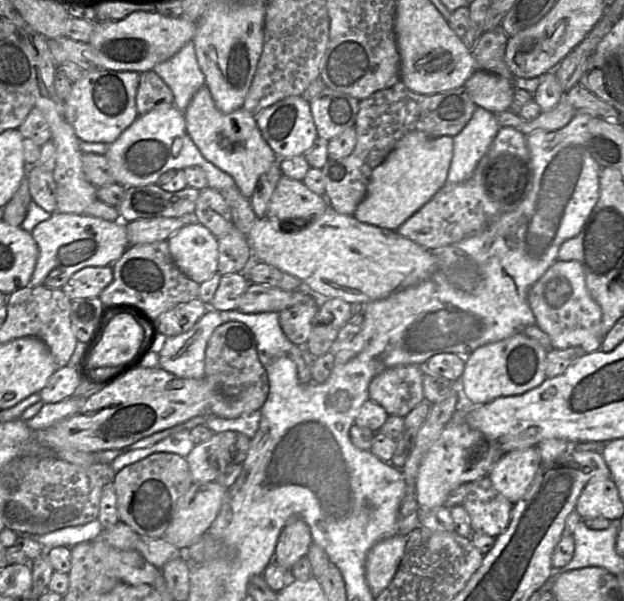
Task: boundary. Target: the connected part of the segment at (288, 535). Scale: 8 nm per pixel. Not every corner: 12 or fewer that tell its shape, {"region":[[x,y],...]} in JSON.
{"region":[[292,518],[273,560],[291,571],[312,543],[307,523]]}

